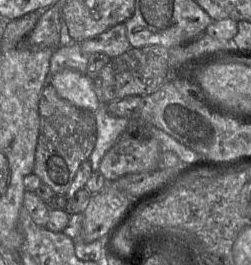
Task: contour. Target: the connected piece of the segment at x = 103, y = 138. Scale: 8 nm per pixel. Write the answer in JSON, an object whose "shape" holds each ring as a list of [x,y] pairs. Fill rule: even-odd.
{"shape":[[[101,105],[94,113],[97,125],[97,139],[95,147],[89,157],[92,172],[99,171],[99,164],[105,153],[115,144],[119,136],[129,124],[129,119],[114,117]]]}

